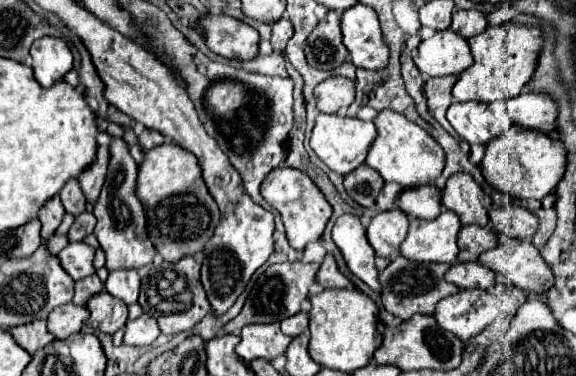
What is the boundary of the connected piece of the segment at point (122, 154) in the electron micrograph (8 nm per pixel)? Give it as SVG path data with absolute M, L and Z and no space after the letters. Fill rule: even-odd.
M112 137L112 159L110 159L110 169L106 175L106 183L102 187L102 193L98 197L98 203L94 207L94 215L98 219L94 235L100 241L100 247L106 255L106 269L116 271L116 269L140 269L148 263L152 263L156 249L152 241L148 239L146 233L146 215L144 207L136 197L136 175L138 175L138 165L134 163L128 145L122 139Z

